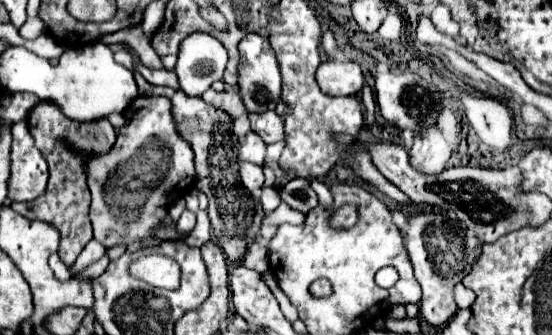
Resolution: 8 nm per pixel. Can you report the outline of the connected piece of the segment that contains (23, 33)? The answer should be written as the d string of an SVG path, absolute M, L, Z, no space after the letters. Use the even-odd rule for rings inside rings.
M26 19L26 23L20 27L20 37L24 37L24 39L36 39L36 37L40 37L40 35L44 35L46 33L46 25L44 25L44 21L42 19Z

